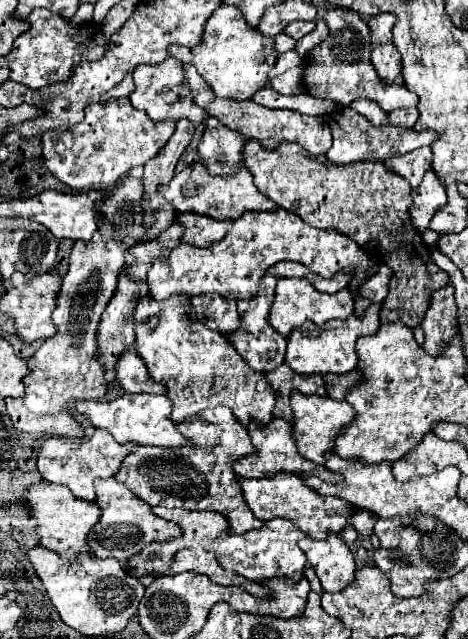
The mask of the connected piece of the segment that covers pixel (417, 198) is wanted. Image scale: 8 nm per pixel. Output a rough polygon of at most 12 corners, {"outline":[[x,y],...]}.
{"outline":[[432,169],[412,189],[412,223],[426,231],[446,189]]}

